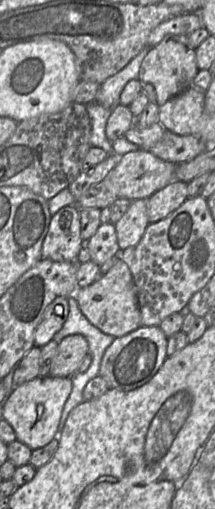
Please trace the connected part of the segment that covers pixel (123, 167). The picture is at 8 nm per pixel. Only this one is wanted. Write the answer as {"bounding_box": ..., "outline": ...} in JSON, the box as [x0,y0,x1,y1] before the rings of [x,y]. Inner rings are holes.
{"bounding_box":[108,149,176,199],"outline":[[[138,149],[119,158],[108,179],[119,199],[148,199],[155,192],[176,181],[176,164],[166,162],[151,152]]]}

